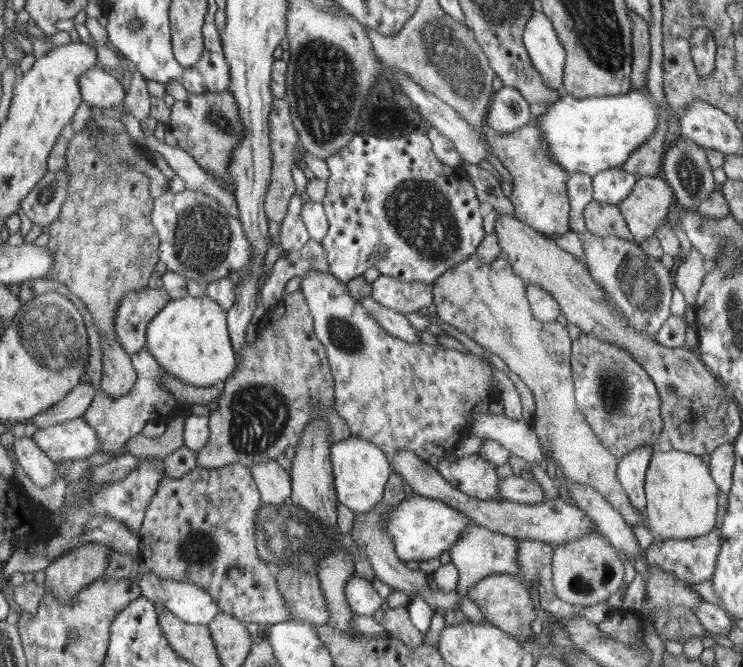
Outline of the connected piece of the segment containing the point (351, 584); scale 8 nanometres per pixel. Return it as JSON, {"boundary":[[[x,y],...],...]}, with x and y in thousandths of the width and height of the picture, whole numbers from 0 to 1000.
{"boundary":[[[472,867],[467,873],[467,901],[476,918],[502,924],[518,900],[503,885],[501,874],[490,867]]]}

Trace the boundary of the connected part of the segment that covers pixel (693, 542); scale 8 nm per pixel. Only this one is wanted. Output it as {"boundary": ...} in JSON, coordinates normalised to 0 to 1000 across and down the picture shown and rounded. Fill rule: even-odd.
{"boundary":[[[966,790],[948,804],[923,810],[891,808],[882,804],[879,814],[867,825],[867,840],[872,841],[873,847],[899,856],[915,870],[926,871],[929,876],[942,876],[961,864],[962,843],[969,828],[970,813]]]}

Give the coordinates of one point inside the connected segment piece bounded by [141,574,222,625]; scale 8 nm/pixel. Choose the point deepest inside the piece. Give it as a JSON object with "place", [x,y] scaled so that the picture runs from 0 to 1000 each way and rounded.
{"place":[257,904]}

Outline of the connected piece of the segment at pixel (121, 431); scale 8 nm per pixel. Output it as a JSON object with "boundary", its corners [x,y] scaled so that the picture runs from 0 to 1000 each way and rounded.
{"boundary":[[[192,523],[188,529],[178,534],[178,544],[184,553],[184,564],[175,588],[162,597],[151,597],[137,582],[132,582],[127,600],[110,624],[127,642],[136,660],[132,676],[160,679],[171,660],[188,649],[198,633],[227,630],[231,615],[241,606],[238,597],[217,571],[225,558],[207,535],[202,534],[202,528]]]}

